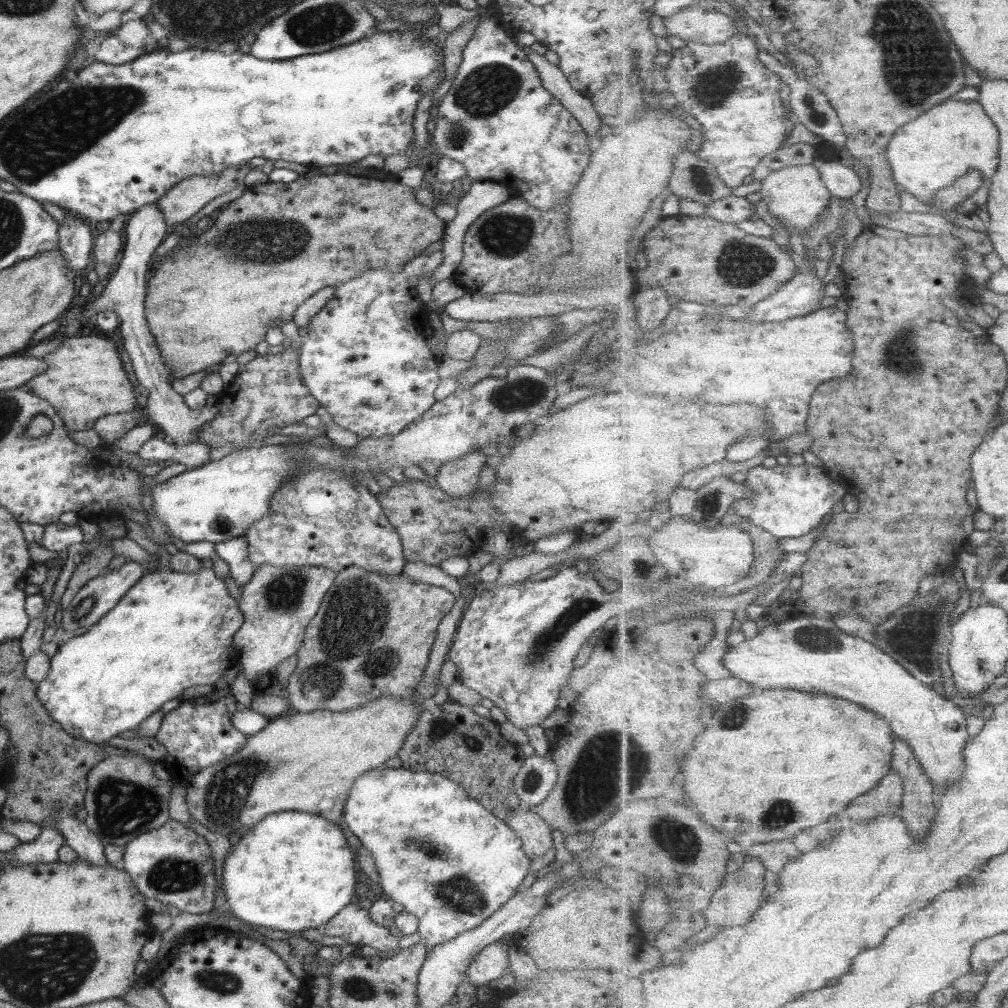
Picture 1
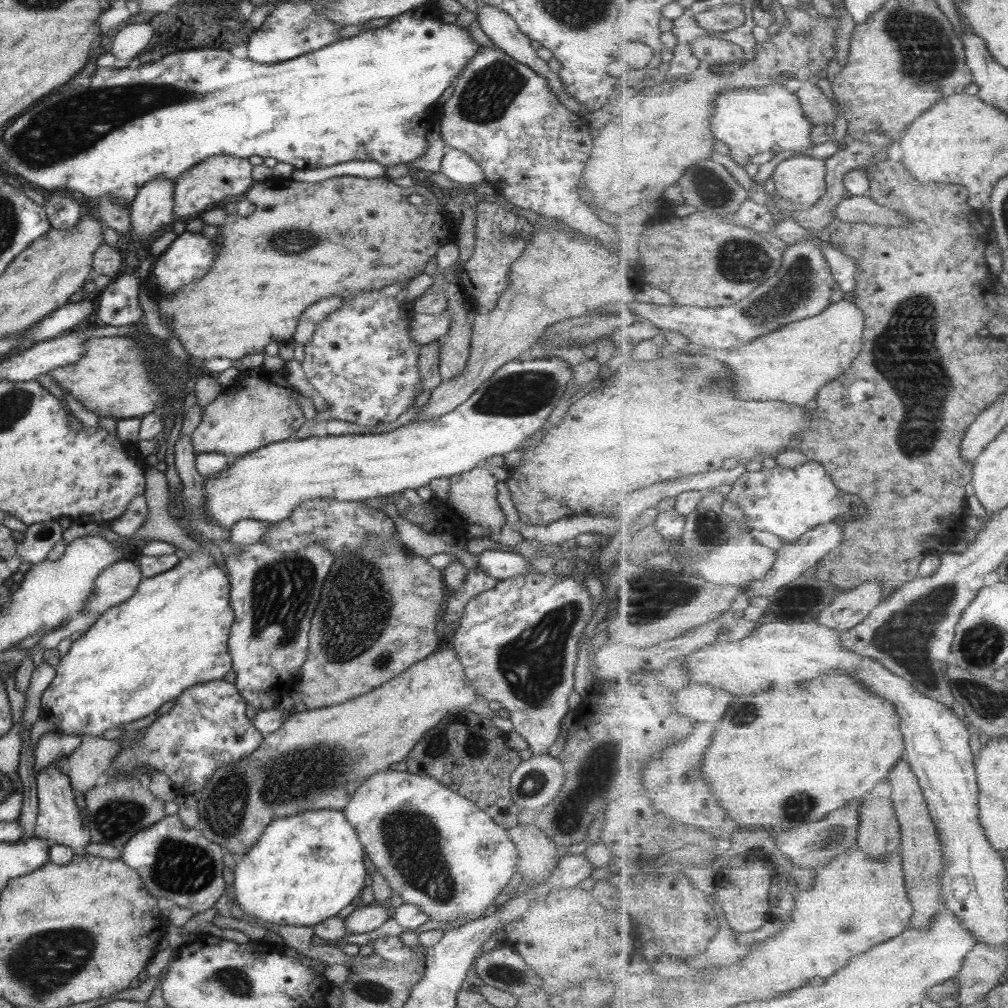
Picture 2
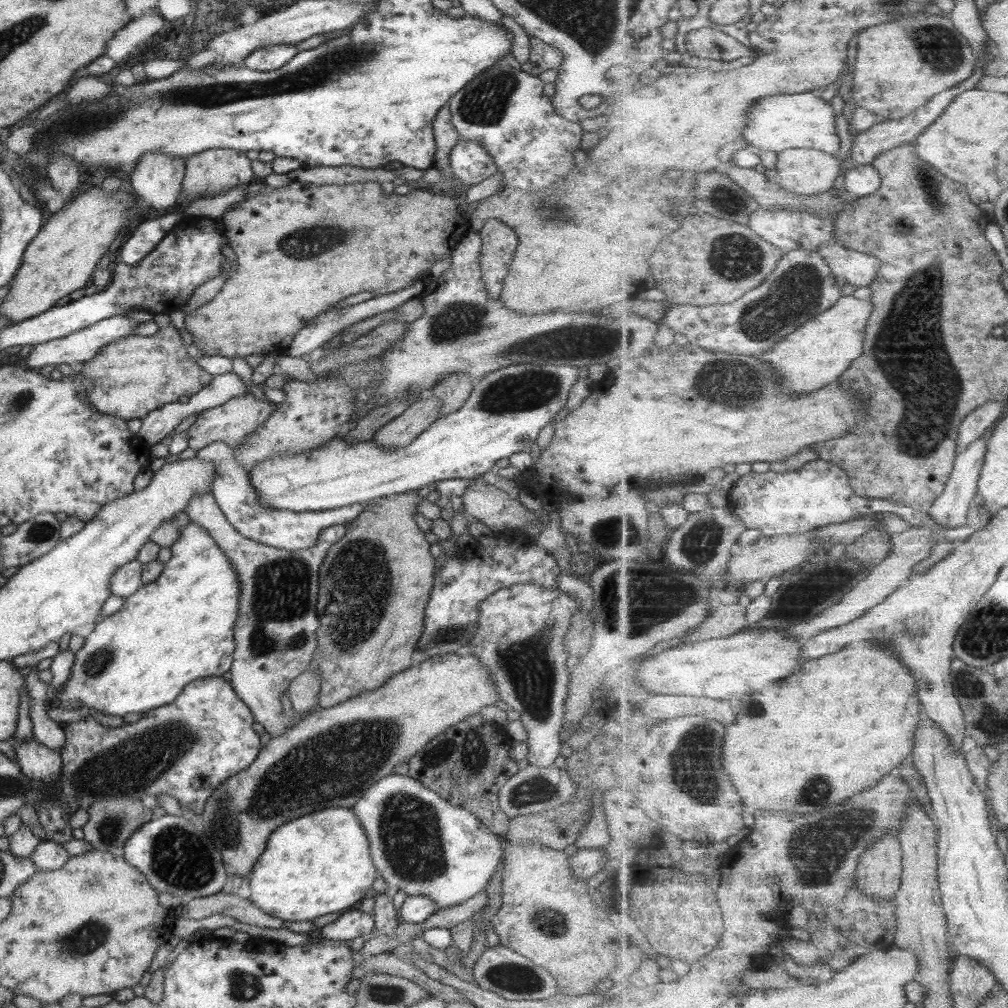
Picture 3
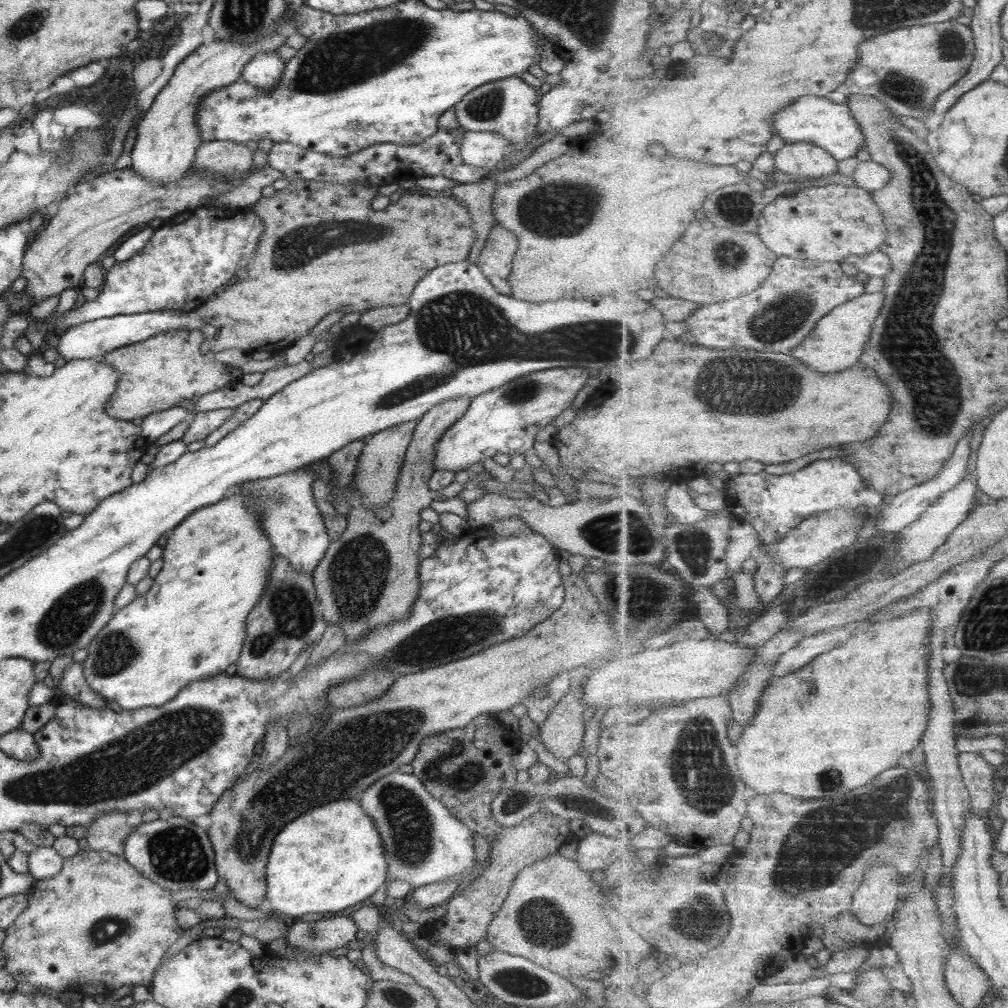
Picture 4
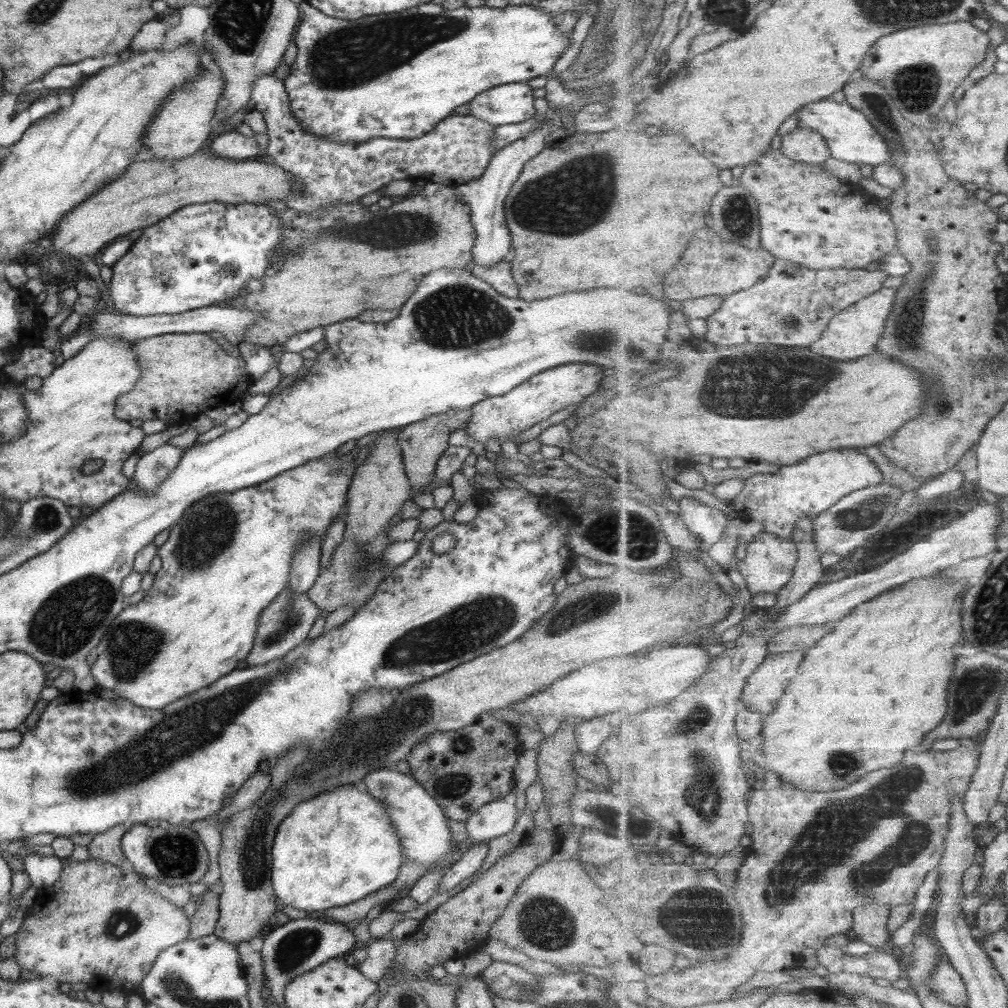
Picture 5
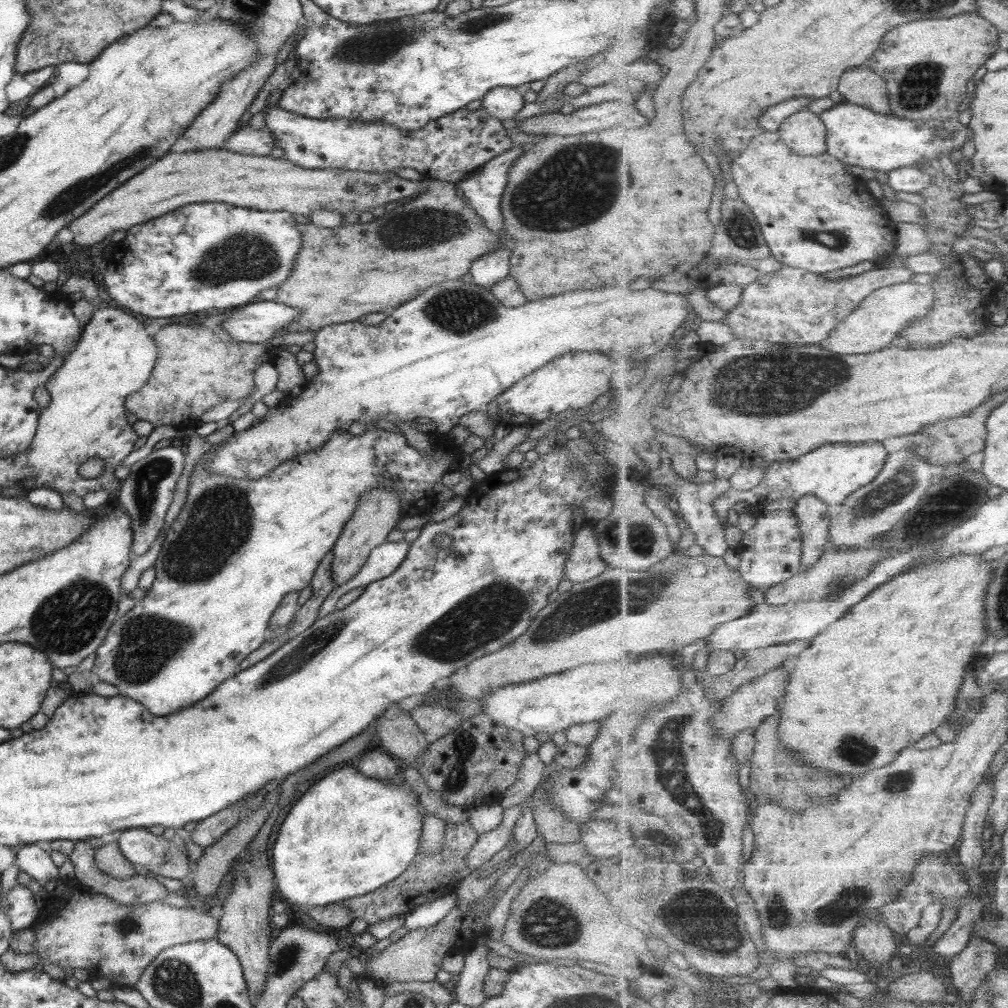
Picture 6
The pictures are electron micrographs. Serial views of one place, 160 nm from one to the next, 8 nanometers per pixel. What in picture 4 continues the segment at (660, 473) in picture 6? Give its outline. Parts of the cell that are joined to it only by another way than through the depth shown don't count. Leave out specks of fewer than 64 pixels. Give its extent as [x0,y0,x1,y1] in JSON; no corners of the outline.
[665,483,710,524]

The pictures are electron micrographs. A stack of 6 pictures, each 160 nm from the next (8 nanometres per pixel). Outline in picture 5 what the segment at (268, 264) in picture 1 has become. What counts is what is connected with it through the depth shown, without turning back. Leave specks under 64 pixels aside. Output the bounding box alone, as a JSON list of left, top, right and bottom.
[223,184,476,347]

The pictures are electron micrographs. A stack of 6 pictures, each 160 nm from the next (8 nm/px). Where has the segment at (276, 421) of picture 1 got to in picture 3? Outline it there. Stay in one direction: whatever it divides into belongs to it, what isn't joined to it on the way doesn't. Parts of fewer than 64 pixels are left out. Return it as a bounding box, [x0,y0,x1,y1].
[186,391,276,451]

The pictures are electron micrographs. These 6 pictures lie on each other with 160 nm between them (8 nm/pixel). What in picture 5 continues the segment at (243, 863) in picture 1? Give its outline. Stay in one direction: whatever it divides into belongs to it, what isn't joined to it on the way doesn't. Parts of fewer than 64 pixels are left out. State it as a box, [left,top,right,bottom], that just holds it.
[270,784,404,912]

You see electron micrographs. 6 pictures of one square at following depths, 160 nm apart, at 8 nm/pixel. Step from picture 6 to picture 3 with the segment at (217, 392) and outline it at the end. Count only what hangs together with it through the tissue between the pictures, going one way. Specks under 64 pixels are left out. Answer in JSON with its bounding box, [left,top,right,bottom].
[75,316,213,421]

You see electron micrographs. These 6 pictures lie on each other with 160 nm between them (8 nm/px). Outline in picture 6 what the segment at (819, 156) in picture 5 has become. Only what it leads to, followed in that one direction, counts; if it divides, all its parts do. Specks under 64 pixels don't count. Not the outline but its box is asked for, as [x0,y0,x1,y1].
[778,109,829,156]

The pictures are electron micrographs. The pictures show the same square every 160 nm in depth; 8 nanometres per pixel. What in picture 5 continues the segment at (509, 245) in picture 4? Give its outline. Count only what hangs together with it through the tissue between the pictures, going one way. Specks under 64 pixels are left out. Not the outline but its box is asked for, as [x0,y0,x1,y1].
[472,259,518,298]

